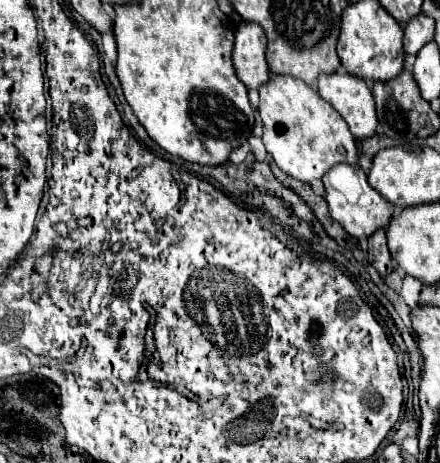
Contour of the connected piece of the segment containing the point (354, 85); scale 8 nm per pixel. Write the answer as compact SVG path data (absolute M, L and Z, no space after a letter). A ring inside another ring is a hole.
M338 68L332 74L318 76L318 92L344 116L350 132L356 138L368 138L376 134L378 120L374 96L362 78Z

